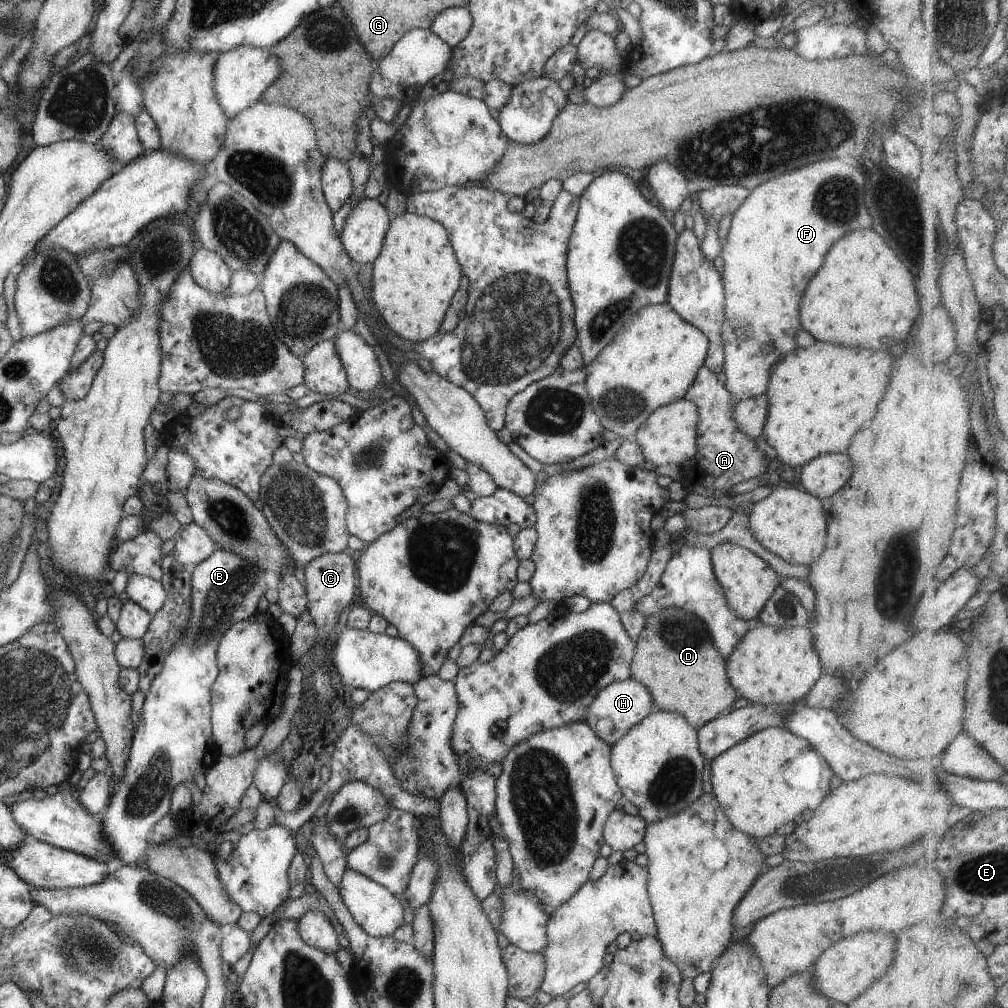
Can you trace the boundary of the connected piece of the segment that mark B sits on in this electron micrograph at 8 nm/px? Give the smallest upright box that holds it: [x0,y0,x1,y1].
[98,547,268,865]

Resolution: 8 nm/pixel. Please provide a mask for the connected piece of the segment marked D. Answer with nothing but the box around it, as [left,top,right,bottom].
[631,608,741,729]

